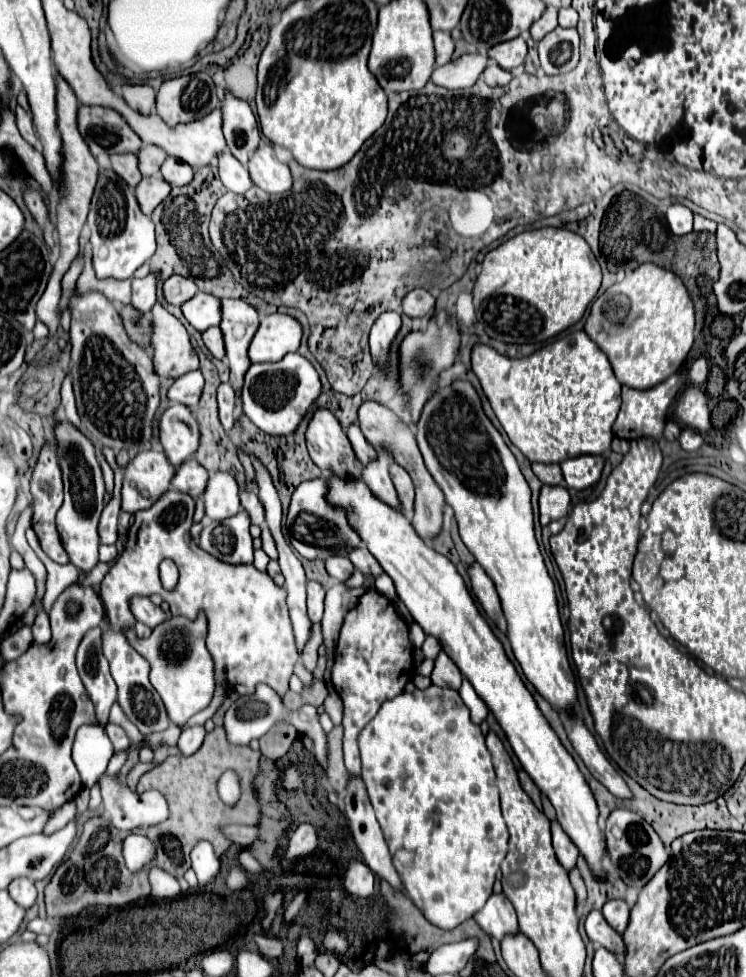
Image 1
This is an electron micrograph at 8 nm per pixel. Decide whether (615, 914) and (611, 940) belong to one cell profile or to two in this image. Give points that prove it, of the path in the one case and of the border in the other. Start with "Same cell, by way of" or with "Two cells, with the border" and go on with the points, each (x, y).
Two cells, with the border (601, 910), (606, 922), (622, 935)

